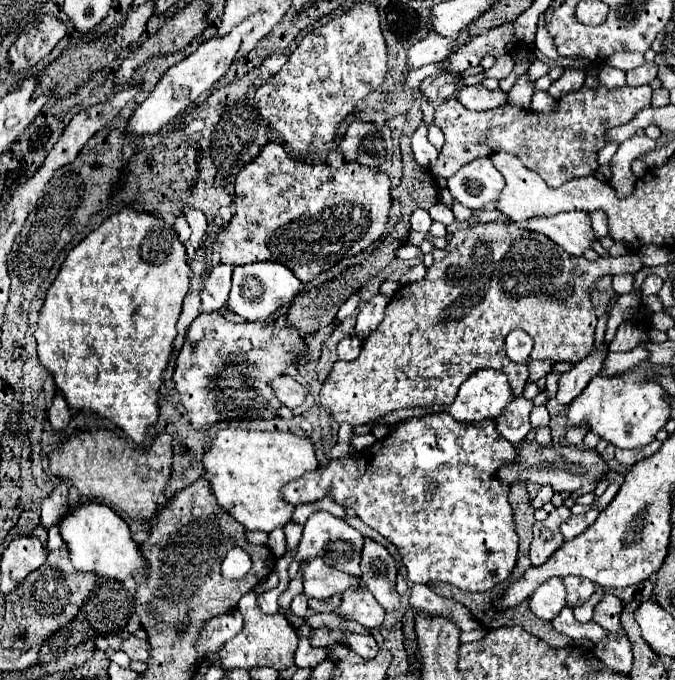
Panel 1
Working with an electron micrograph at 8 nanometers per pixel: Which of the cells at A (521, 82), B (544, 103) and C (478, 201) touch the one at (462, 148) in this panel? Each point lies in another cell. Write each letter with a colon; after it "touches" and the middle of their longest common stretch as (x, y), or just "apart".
A: touches (518, 106)
B: touches (545, 110)
C: touches (467, 163)

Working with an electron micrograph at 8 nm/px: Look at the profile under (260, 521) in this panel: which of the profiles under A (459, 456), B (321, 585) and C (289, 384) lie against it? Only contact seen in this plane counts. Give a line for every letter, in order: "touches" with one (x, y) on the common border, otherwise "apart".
A: touches (292, 481)
B: apart
C: apart

